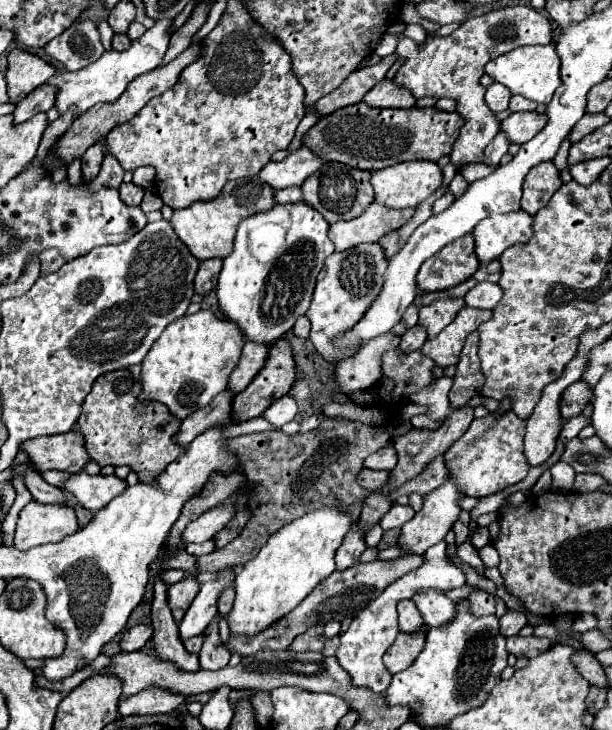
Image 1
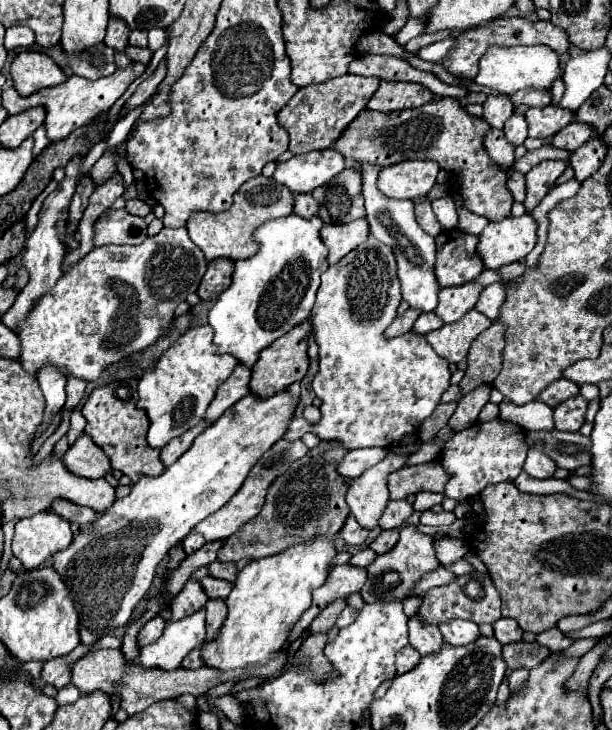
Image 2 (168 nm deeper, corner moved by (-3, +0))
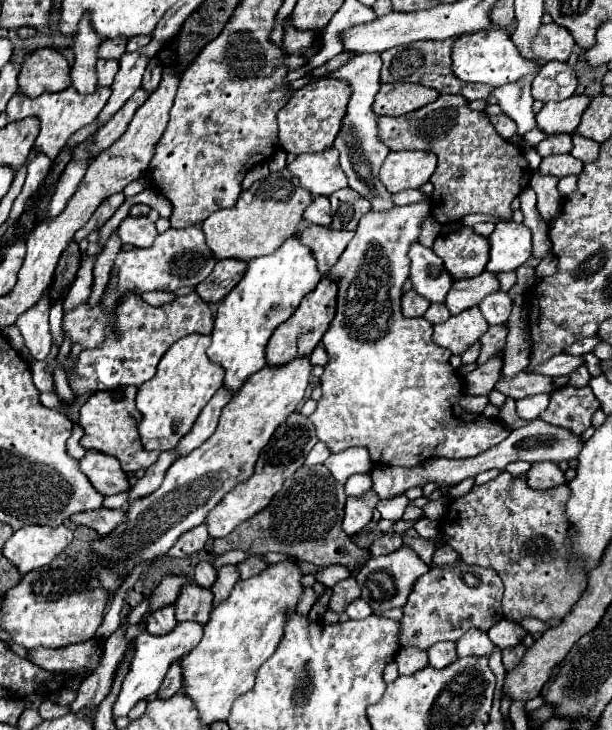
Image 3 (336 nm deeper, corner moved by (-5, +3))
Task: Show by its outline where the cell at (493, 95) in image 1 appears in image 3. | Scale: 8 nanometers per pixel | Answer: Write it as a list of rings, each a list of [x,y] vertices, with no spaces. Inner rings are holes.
[[[500,113],[500,115],[490,117],[490,123],[494,125],[494,129],[496,129],[504,139],[510,139],[512,135],[516,135],[516,125],[514,125],[514,121],[512,121],[506,113]]]

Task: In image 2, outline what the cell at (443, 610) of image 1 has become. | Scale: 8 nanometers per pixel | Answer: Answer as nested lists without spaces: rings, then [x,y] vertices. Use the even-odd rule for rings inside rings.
[[[452,620],[448,624],[440,624],[440,632],[444,634],[444,640],[452,646],[470,644],[480,638],[480,630],[470,620]]]

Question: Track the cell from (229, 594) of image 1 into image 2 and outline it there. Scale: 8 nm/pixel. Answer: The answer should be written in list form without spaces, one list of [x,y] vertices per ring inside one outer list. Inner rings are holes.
[[[212,576],[202,578],[200,584],[208,598],[226,598],[232,590],[232,584],[228,584],[226,580],[220,580],[220,578],[212,578]]]

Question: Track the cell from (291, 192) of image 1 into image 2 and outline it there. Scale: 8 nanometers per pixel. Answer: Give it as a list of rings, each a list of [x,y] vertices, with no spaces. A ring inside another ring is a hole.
[[[312,194],[294,196],[294,214],[302,216],[302,218],[312,218],[312,216],[318,216],[318,208],[320,208],[320,204],[316,204]]]

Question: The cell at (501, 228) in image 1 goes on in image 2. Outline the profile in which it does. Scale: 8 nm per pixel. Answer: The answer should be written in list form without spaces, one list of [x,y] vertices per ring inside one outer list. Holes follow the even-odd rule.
[[[530,214],[490,222],[480,234],[478,244],[478,254],[482,256],[484,266],[498,270],[506,264],[522,262],[536,244],[536,228],[538,224]]]

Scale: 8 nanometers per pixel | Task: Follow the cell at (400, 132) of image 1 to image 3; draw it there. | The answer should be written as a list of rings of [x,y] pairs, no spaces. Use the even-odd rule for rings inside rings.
[[[440,95],[430,105],[424,105],[422,109],[416,109],[402,117],[378,117],[378,137],[390,151],[402,151],[402,149],[426,149],[436,155],[437,167],[430,182],[434,186],[430,211],[434,217],[440,219],[440,223],[458,221],[468,213],[484,213],[494,215],[500,219],[510,219],[512,199],[530,183],[532,169],[526,167],[526,159],[522,151],[518,151],[516,145],[502,139],[492,123],[488,121],[488,115],[482,111],[472,111],[468,107],[468,101],[462,95]]]

